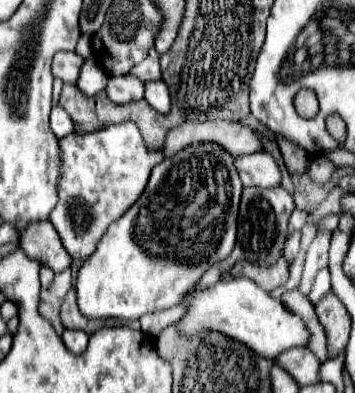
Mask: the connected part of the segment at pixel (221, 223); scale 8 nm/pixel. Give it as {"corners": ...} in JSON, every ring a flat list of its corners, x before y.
{"corners":[[199,143,199,145,191,145,187,149,181,149,179,153,175,153,173,157,165,157,159,165,153,167,149,183,143,191,143,195,139,197,139,201,121,217,117,219,107,233,101,237,95,253,81,265,79,273,77,273,77,285,75,285,75,293,77,293,77,305,81,315,85,315,87,319,125,319,125,321,135,321,141,319,143,315,161,311,161,309,169,309,181,303,183,293,187,293,189,289,193,289,197,285,197,281,201,279,201,275,211,267,221,263,223,259,227,259,231,255,231,249,235,247,235,233,237,233,237,211,239,211,239,199,241,199,241,189,243,183,239,181,239,175,235,171,233,165,233,157,219,145,215,143]]}

